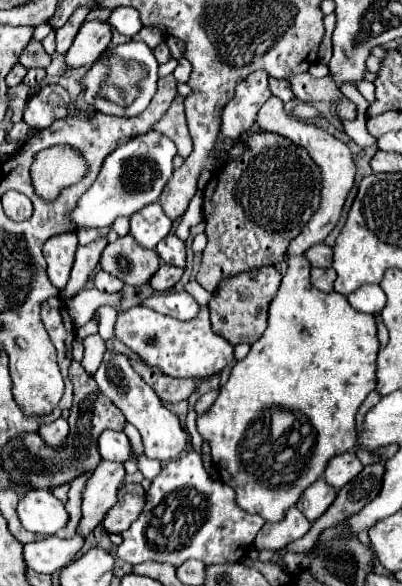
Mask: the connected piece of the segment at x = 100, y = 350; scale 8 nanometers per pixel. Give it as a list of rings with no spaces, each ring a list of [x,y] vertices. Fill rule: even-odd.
[[[90,335],[90,337],[86,337],[86,339],[84,339],[84,359],[81,361],[82,367],[84,367],[90,375],[94,375],[96,369],[100,367],[100,363],[102,363],[104,353],[106,353],[106,345],[104,345],[104,341],[102,341],[100,335]]]

